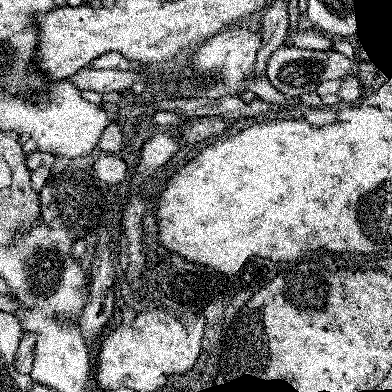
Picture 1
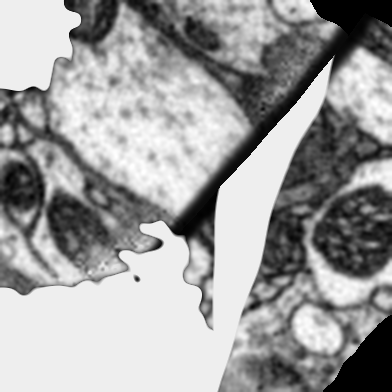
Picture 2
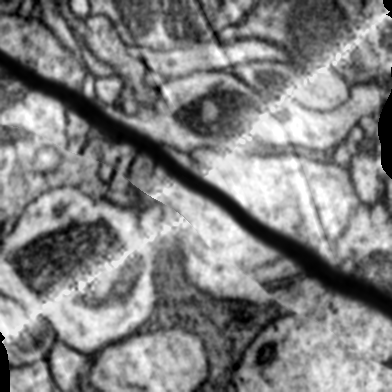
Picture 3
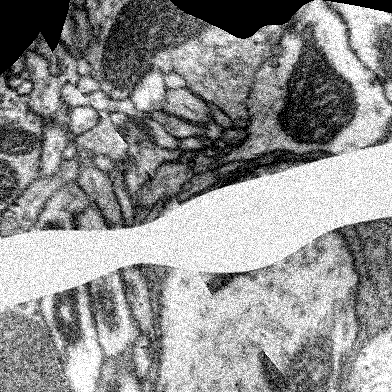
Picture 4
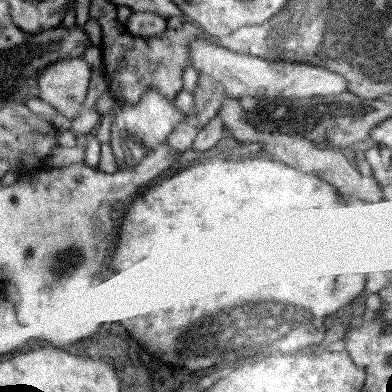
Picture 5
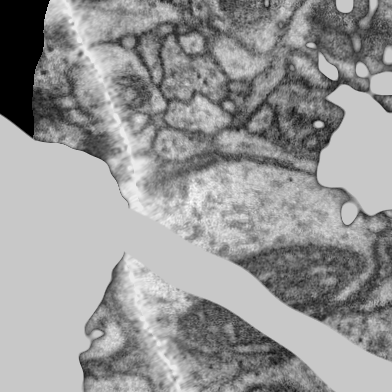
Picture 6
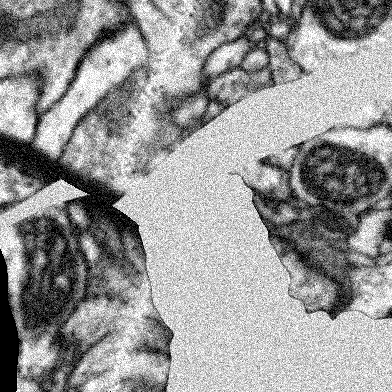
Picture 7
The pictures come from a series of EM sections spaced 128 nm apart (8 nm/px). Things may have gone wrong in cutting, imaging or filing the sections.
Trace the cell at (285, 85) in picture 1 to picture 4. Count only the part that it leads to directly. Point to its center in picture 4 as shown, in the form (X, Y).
(66, 306)

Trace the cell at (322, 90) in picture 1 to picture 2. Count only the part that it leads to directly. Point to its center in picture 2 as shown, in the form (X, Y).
(6, 134)

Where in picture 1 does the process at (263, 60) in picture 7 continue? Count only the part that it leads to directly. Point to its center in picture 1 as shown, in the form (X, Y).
(114, 61)

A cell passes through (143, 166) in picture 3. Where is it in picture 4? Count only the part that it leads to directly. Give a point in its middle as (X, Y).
(202, 183)

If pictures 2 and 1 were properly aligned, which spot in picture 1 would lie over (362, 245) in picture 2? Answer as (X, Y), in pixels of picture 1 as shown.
(28, 258)

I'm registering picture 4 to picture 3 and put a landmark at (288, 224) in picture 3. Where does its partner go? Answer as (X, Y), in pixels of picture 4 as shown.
(210, 365)

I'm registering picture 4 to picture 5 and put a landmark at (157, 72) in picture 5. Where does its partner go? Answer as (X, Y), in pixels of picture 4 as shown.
(110, 137)

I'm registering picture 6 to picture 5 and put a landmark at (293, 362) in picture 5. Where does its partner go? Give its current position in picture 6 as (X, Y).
(349, 324)

